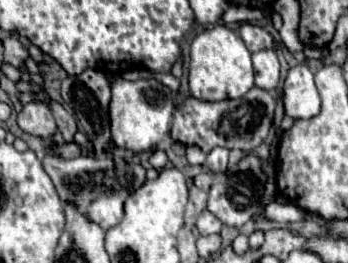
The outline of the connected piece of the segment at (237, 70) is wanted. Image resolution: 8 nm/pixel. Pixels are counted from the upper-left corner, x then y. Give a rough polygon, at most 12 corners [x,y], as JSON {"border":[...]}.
{"border":[[217,24],[191,44],[189,90],[217,102],[253,84],[251,52]]}

